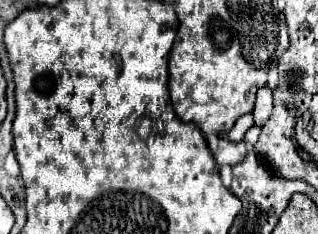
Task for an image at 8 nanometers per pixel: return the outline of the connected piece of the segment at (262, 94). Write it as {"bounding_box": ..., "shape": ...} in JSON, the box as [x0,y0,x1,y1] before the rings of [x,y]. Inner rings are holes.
{"bounding_box":[253,85,273,125],"shape":[[[265,85],[257,91],[257,101],[255,101],[255,109],[253,109],[253,115],[255,115],[255,125],[263,125],[269,115],[273,111],[273,99],[271,99],[271,89]]]}

